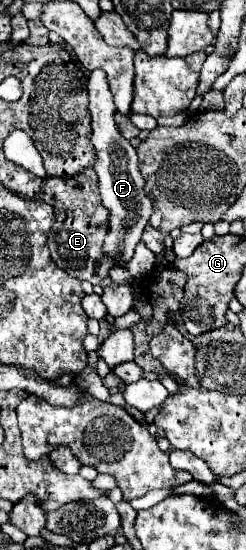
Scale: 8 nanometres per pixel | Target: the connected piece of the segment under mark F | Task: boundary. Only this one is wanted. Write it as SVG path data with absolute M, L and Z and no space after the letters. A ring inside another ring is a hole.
M96 68L90 74L88 80L88 94L90 94L90 112L92 112L92 144L96 148L96 164L94 170L100 180L100 196L104 206L110 210L110 232L104 240L104 252L114 256L120 262L128 262L134 254L136 244L142 238L144 226L150 220L152 214L152 202L148 194L144 192L144 178L140 176L138 170L138 156L132 144L120 136L116 124L114 124L114 114L116 106L108 88L106 72L102 68Z

